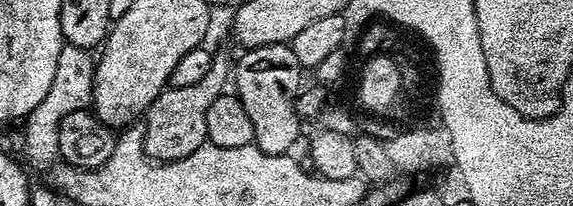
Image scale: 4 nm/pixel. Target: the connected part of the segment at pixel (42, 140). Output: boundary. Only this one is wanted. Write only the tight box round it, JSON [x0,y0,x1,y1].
[23,43,95,168]

